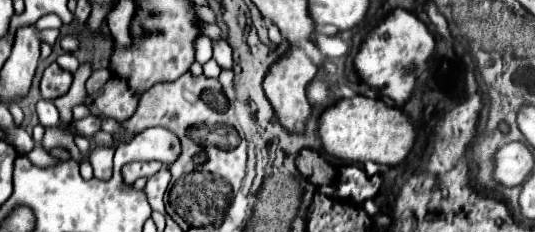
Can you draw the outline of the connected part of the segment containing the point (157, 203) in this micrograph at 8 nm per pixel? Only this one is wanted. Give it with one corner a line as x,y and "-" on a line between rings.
161,167
159,173
151,175
147,179
147,185
143,189
149,205
153,211
165,211
165,205
163,205
163,195
167,191
167,185
169,185
169,179
171,179
171,173
167,167

